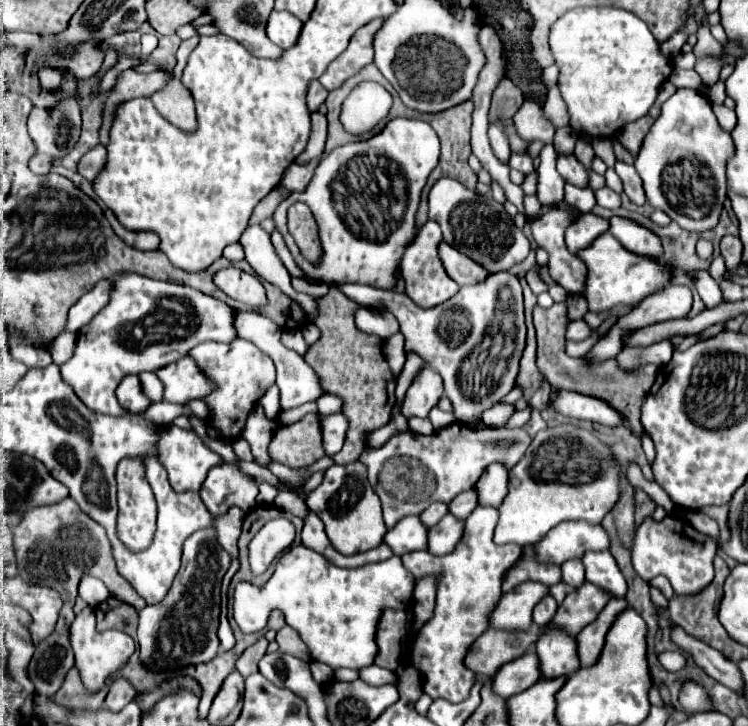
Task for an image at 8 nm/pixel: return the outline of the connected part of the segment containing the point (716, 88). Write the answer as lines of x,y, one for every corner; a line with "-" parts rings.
717,81
715,85
711,85
709,87
709,99
711,99
711,103
715,103
715,105
721,105
723,101
725,101
725,83
723,81

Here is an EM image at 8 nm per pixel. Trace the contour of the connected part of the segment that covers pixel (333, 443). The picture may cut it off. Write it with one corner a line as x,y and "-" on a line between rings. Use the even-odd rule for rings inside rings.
341,413
319,415
319,423
321,423
323,449
327,455
335,455
343,447
343,439
345,439
345,431
347,431
347,419

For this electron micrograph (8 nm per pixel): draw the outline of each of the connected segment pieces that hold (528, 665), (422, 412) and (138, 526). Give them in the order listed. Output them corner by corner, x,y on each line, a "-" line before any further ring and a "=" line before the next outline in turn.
527,651
525,655
499,667
499,671
491,679
493,693
497,693
503,699
509,699
509,697
529,689
539,679
541,679
541,673
537,669
537,655
535,655
535,651
=
423,367
413,383
409,385
407,389
407,395
405,395
405,401
401,405
401,411
405,417
411,417
411,415
417,415
417,417
427,417
429,409
433,405
437,405
439,397
443,395
443,383
441,383
441,377
429,369
429,367
=
125,457
117,467
117,537
129,551
143,551
151,545
156,531
157,505
147,479
145,479
145,459

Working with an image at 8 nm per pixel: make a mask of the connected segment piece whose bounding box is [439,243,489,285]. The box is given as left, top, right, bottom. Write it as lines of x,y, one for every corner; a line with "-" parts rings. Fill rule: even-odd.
441,243
439,253
443,259
443,265
447,273
459,283
459,285
473,285
483,283
487,279
487,269
479,263
473,263
473,259
467,259
467,255
455,251
451,245

